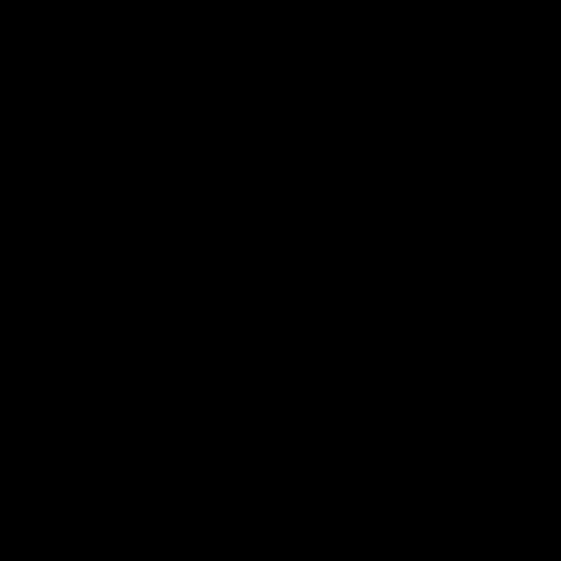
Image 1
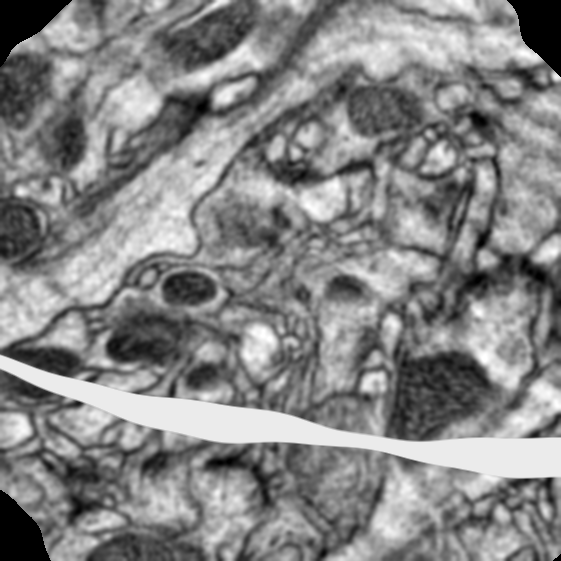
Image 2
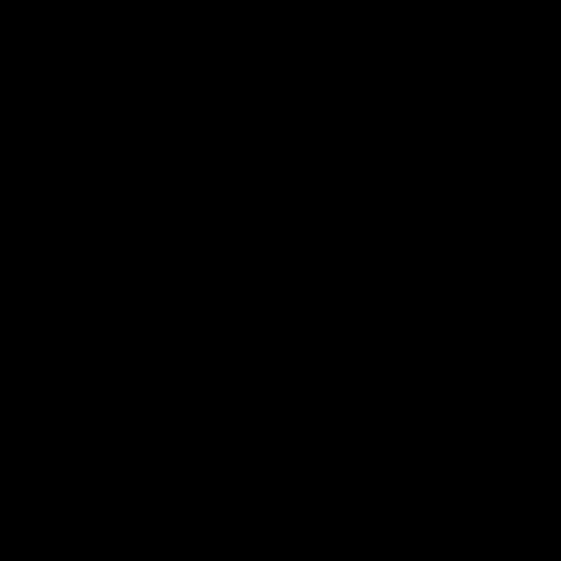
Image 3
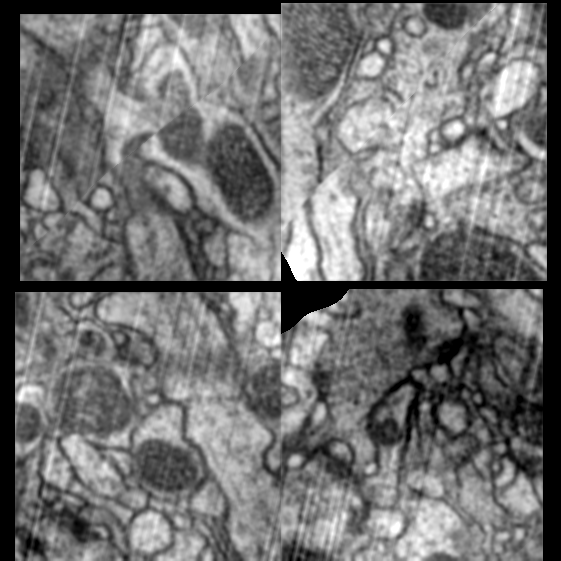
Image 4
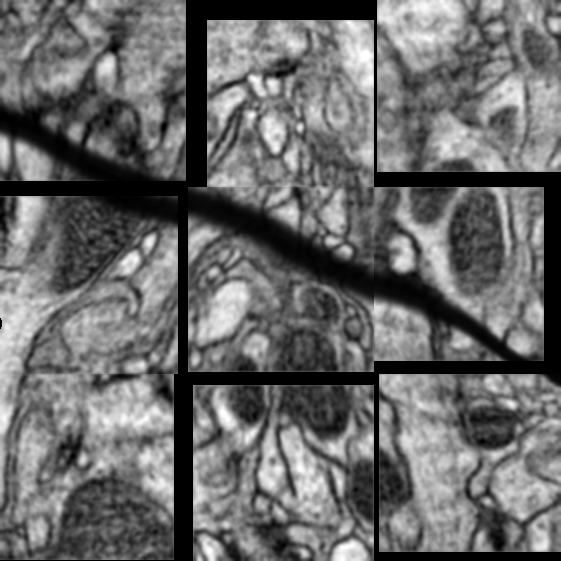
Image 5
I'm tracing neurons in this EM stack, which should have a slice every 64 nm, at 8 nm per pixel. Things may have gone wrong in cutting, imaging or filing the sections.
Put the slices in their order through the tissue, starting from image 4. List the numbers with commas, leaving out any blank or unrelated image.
4, 5, 2

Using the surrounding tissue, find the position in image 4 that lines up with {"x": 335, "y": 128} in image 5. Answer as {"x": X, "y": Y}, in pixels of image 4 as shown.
{"x": 511, "y": 383}

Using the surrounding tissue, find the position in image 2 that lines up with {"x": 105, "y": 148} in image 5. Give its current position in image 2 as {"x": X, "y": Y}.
{"x": 518, "y": 302}

